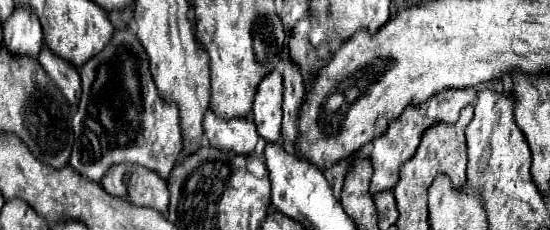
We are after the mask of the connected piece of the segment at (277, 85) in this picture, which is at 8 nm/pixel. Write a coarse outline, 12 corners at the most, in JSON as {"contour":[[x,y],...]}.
{"contour":[[282,74],[258,86],[252,114],[258,134],[282,138]]}

